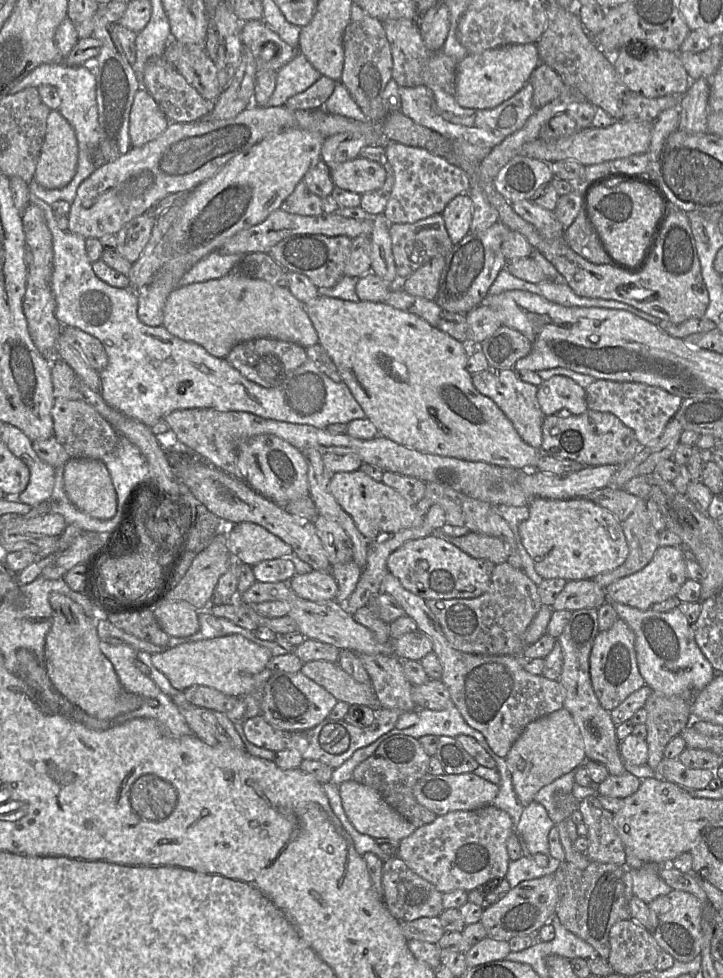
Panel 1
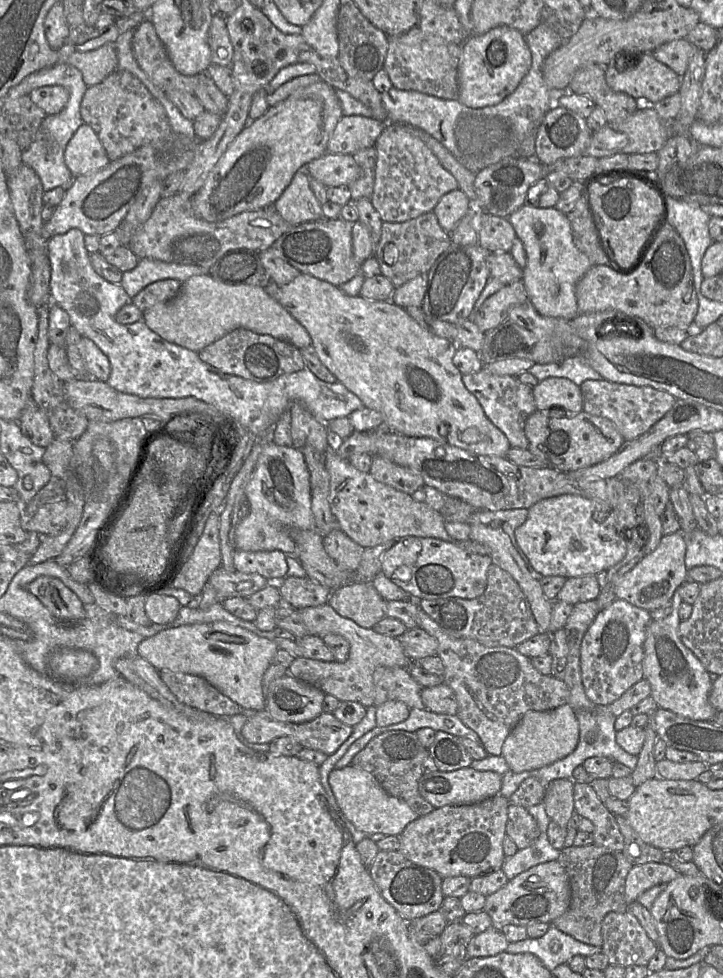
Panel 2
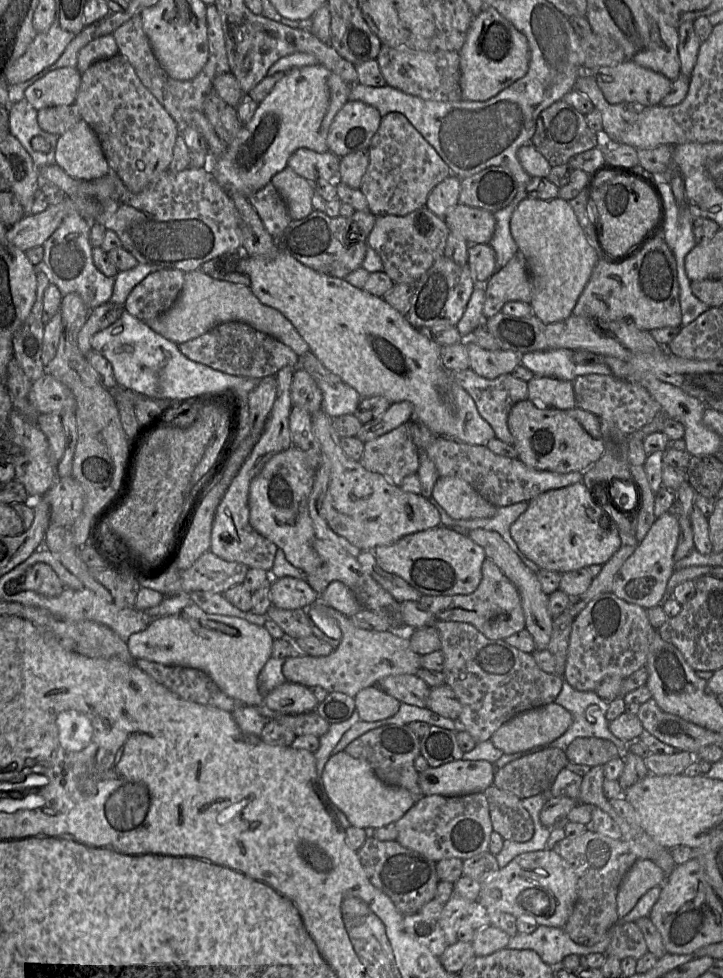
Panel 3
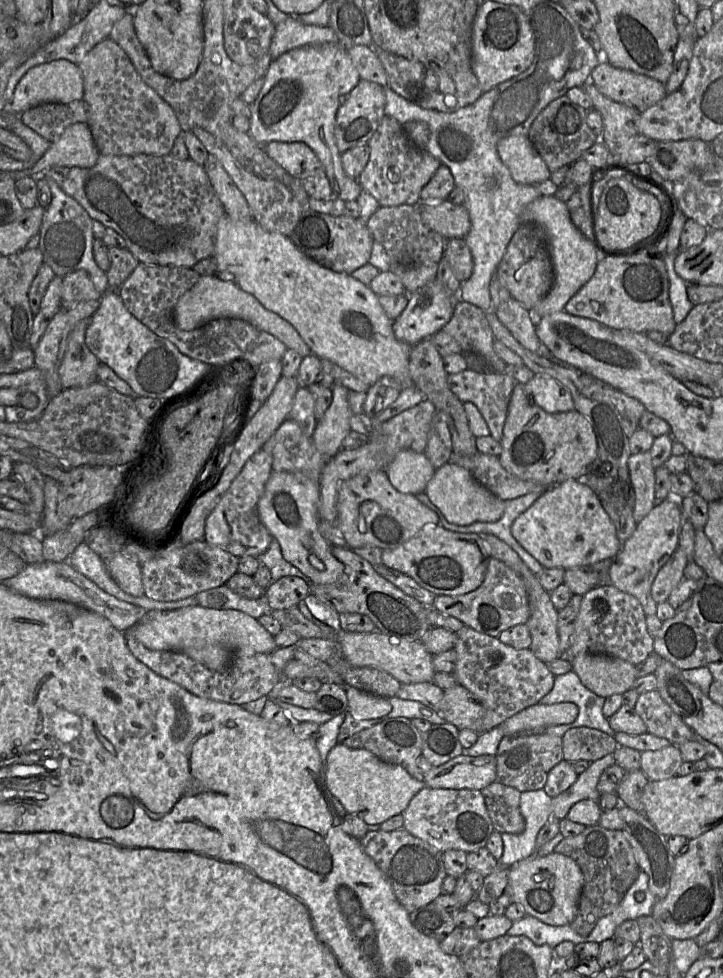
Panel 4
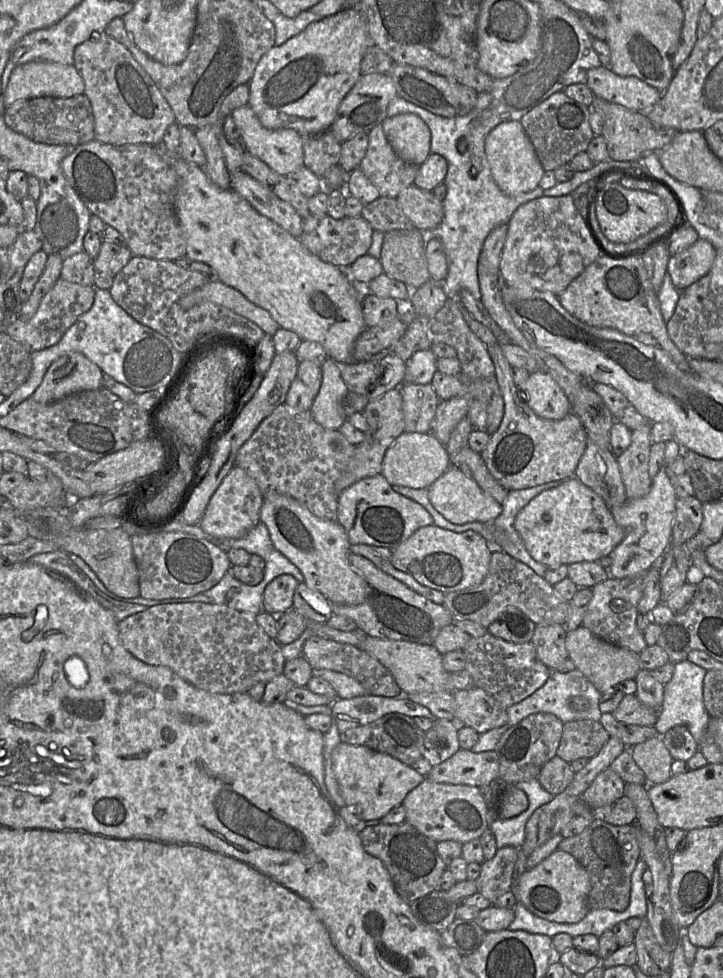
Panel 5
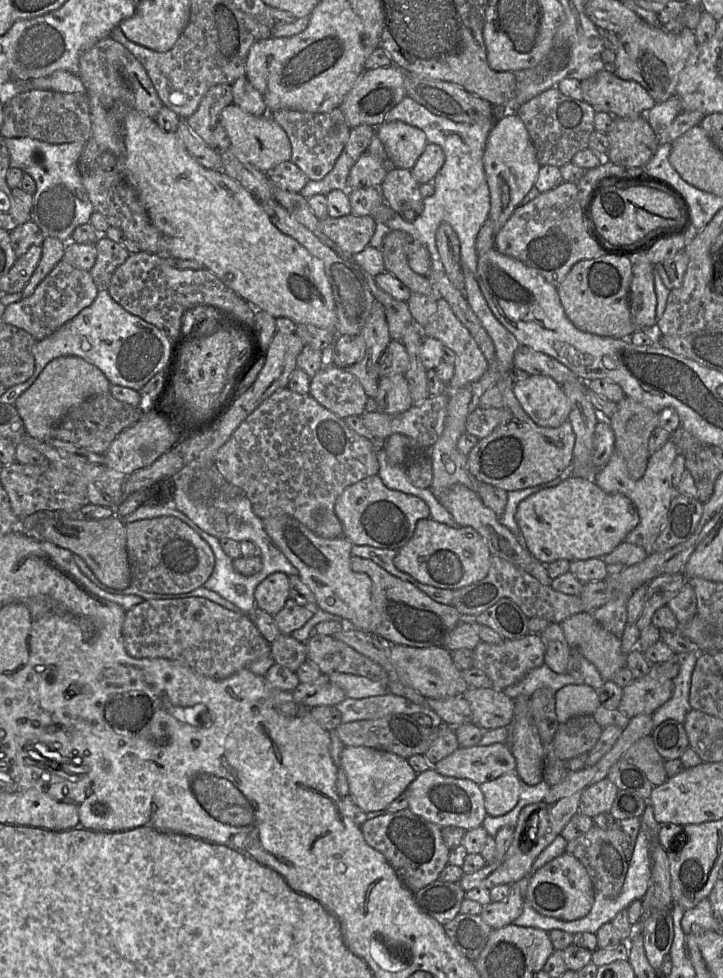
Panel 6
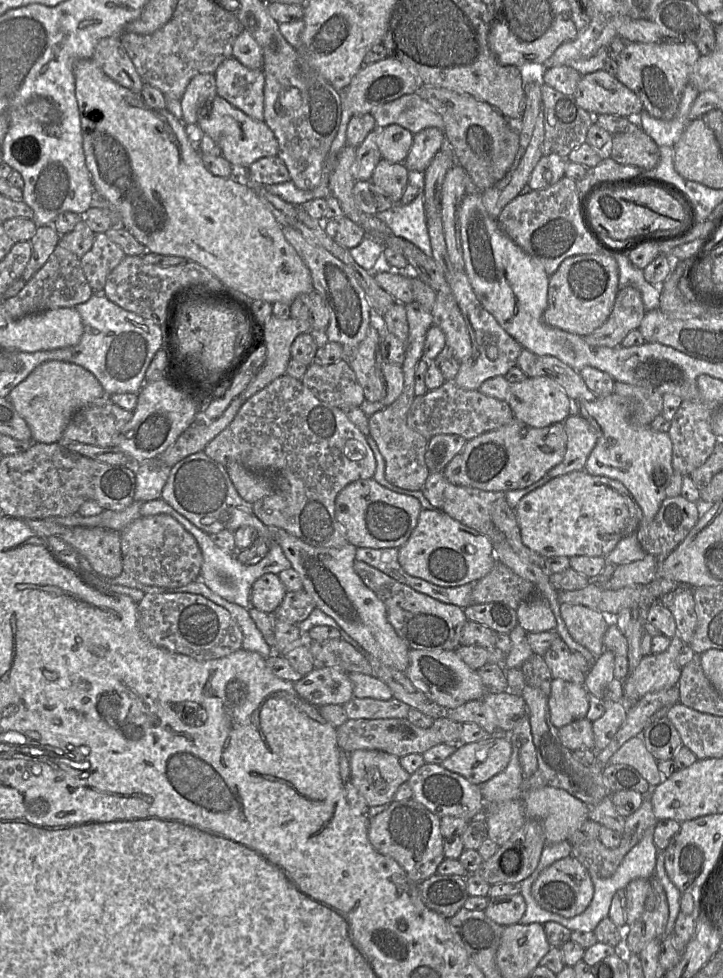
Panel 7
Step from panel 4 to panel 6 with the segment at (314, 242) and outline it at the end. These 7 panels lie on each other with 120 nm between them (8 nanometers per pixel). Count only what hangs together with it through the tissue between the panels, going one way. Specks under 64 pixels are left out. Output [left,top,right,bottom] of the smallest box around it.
[320,216,376,255]

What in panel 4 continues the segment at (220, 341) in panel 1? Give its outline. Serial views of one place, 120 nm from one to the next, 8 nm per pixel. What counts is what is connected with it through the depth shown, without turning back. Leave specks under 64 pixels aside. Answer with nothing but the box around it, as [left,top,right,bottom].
[173,275,312,358]

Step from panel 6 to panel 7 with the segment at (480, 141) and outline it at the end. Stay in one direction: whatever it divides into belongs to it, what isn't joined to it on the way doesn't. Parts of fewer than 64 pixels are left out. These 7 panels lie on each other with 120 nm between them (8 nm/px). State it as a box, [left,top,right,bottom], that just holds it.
[371,92,445,257]

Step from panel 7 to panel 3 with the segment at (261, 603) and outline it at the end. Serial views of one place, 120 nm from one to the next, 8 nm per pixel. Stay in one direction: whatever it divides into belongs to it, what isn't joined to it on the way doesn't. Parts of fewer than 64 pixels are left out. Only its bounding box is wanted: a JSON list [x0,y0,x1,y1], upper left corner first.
[271,576,320,610]

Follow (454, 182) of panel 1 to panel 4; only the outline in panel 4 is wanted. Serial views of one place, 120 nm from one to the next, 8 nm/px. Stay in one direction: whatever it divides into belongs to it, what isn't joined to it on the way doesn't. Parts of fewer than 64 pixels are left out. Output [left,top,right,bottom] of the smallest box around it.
[358,118,442,207]

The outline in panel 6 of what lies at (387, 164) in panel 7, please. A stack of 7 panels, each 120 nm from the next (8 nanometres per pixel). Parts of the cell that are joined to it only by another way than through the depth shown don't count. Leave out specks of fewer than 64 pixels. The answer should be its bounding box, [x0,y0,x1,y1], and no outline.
[379,166,424,217]

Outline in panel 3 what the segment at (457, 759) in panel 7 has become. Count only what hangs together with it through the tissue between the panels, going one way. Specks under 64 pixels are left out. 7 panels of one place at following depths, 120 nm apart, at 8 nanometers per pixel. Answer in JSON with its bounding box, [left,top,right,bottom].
[419,760,495,796]

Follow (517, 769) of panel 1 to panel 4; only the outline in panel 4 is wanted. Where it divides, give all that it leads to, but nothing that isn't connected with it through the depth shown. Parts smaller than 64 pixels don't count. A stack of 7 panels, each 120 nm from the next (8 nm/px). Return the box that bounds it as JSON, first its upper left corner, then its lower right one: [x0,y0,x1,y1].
[499,702,578,736]

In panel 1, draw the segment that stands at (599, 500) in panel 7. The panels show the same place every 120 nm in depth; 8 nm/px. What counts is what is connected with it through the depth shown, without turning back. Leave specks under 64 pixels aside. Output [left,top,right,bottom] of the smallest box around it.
[519,497,629,579]

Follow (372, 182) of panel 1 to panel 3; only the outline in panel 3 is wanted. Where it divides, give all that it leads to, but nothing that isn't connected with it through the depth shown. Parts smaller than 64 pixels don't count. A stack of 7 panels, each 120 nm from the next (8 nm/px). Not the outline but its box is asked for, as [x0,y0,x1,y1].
[287,148,340,185]

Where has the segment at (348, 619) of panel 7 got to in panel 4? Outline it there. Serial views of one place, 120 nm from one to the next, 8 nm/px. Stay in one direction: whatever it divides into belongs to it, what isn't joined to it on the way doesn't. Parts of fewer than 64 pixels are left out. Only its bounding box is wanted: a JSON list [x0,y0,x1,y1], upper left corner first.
[257,471,345,585]

